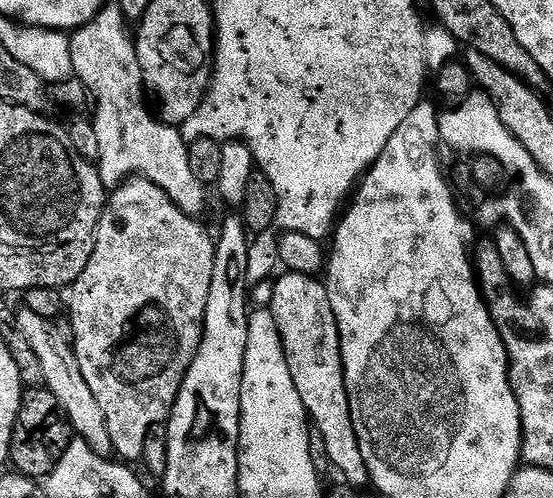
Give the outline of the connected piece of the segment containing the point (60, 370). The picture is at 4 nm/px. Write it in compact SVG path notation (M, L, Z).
M21 309L16 312L20 333L26 337L28 344L39 357L40 367L43 369L45 388L55 393L59 405L63 405L63 413L67 413L69 423L73 426L73 434L82 439L95 453L106 457L114 454L113 446L107 433L107 421L103 418L103 409L99 409L99 401L91 394L87 380L83 377L83 369L79 369L79 361L73 352L73 344L67 338L66 332L56 326L54 320L39 317L39 313Z

